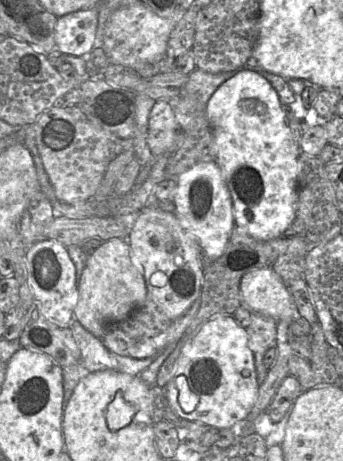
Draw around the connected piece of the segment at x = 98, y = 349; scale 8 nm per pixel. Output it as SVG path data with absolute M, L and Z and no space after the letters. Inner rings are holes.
M74 318L69 329L80 350L81 364L90 372L109 369L139 376L154 360L133 359L109 351L101 338L94 336Z

